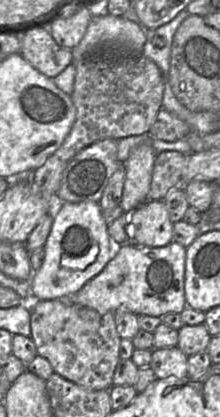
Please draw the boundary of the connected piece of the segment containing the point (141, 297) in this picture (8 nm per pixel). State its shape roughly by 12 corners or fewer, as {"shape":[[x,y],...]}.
{"shape":[[118,245],[59,299],[100,313],[181,314],[186,248]]}

